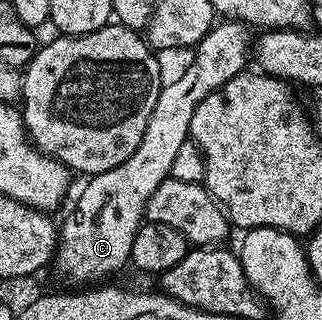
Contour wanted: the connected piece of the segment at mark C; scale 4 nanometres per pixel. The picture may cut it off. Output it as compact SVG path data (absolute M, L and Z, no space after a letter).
M221 20L213 24L212 30L194 46L191 54L192 62L181 71L180 77L165 84L158 95L158 103L154 103L154 111L150 114L150 123L146 123L146 135L142 143L138 143L138 151L126 159L126 163L118 163L105 173L97 173L87 178L88 186L80 193L72 214L65 219L64 225L59 226L58 240L56 242L56 255L54 265L57 265L66 276L72 281L88 281L84 283L100 283L103 277L119 271L123 265L129 264L134 247L134 235L140 230L140 226L146 217L148 200L154 191L164 181L168 180L184 144L190 141L190 119L194 119L194 111L198 111L198 103L206 99L215 89L220 89L230 79L237 77L239 73L245 72L244 65L250 61L250 50L254 45L254 33L249 26L242 21Z

